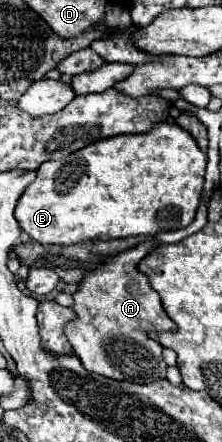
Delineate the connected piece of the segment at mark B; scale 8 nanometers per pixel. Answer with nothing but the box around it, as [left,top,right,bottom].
[16,124,206,246]

